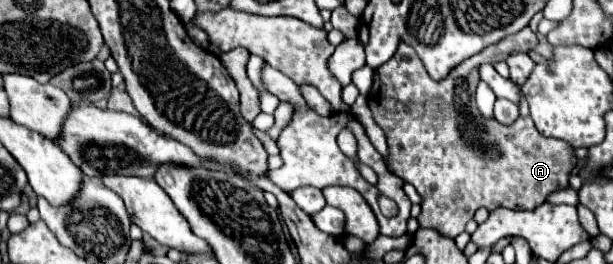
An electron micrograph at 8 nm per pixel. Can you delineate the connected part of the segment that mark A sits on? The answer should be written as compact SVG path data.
M524 27L516 35L508 35L506 39L472 55L472 59L466 59L464 63L460 63L460 67L454 67L442 81L434 81L424 71L424 65L420 63L416 51L410 45L400 43L394 57L374 69L374 83L368 93L368 107L376 125L386 135L390 171L410 181L422 197L422 211L418 217L422 227L434 227L448 237L456 237L464 231L466 223L480 207L486 207L490 211L496 207L534 209L546 201L548 193L568 187L568 175L576 165L576 157L568 143L558 139L544 139L544 135L536 131L536 125L530 117L518 117L518 121L508 127L500 125L496 119L484 119L474 103L476 83L480 81L478 67L482 63L494 65L498 61L506 61L512 53L528 53L536 45L536 33L530 27Z

